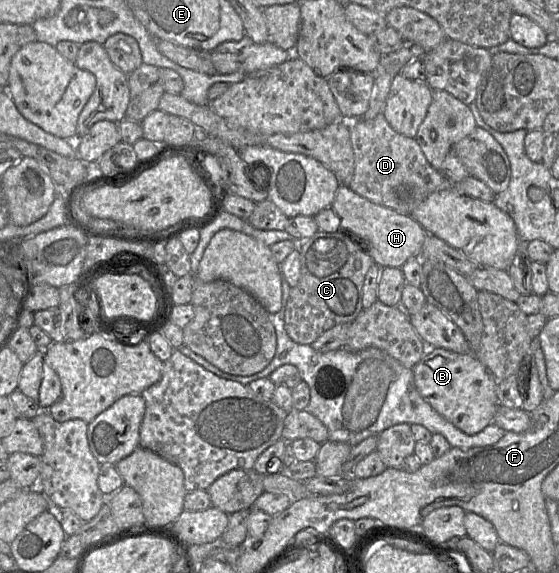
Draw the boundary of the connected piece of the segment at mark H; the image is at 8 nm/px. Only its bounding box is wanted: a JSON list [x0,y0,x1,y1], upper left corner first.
[331,184,428,268]

